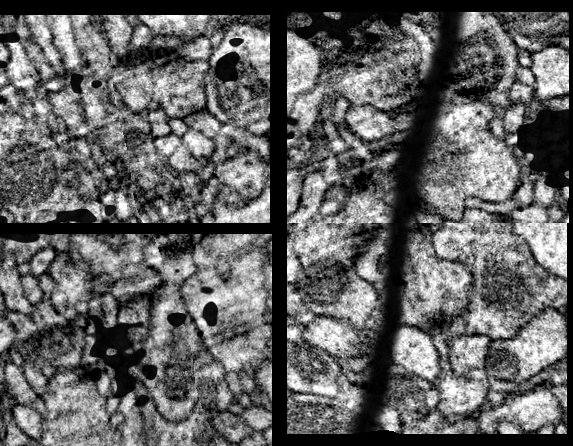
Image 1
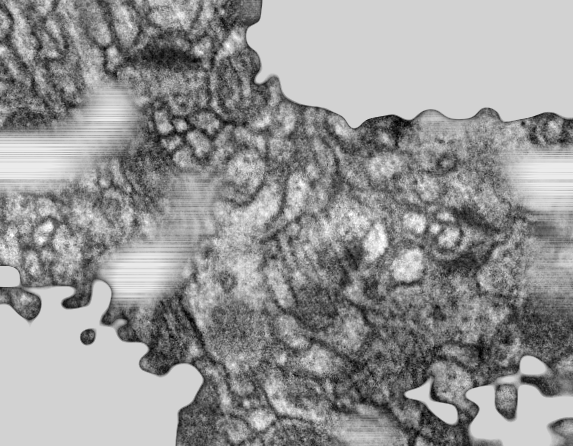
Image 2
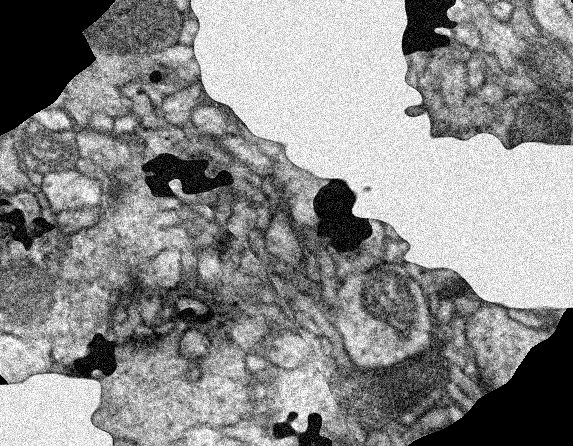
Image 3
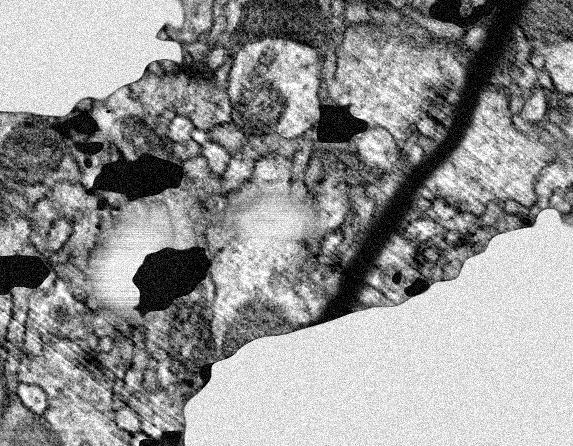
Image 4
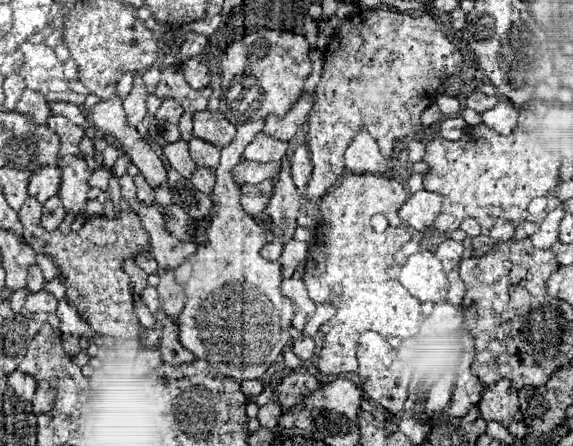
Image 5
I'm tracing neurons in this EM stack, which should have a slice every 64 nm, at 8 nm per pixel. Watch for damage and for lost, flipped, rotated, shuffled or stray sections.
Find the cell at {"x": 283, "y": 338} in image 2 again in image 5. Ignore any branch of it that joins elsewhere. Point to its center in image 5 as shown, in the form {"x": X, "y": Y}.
{"x": 304, "y": 347}

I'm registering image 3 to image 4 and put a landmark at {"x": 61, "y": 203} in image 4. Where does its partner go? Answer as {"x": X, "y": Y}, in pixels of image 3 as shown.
{"x": 486, "y": 104}

